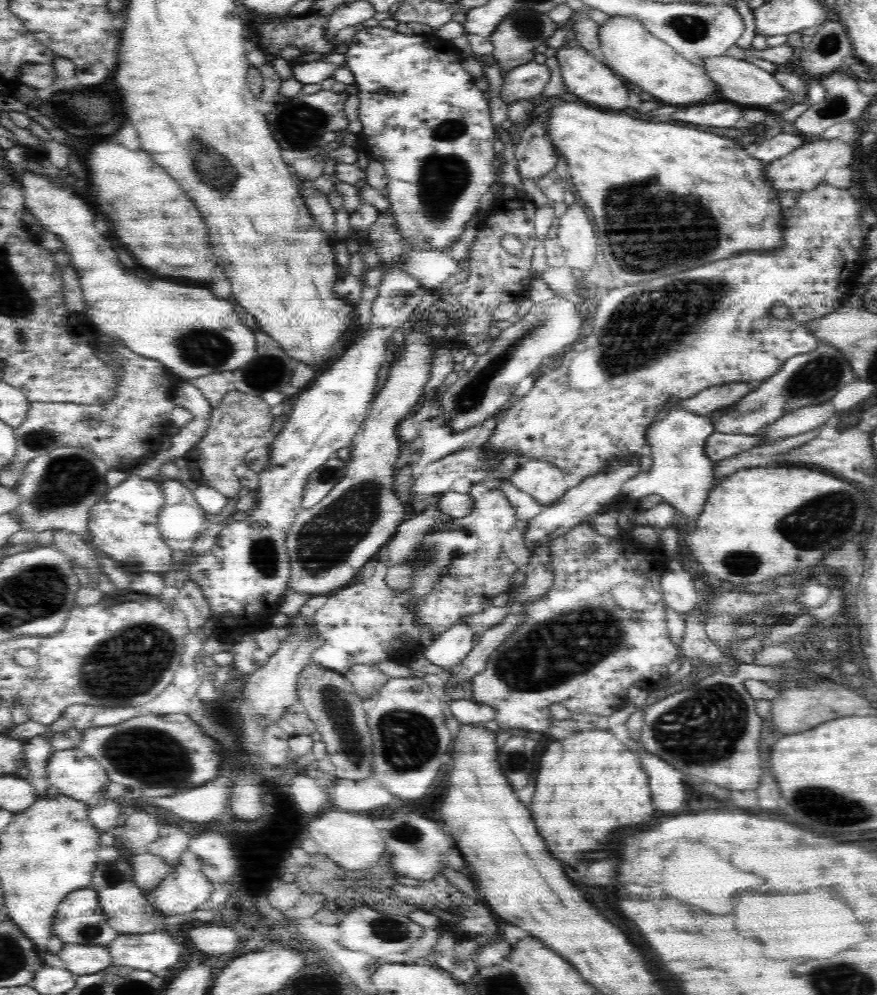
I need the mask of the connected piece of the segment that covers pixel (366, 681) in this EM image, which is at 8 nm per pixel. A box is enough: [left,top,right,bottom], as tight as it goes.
[345,665,389,701]

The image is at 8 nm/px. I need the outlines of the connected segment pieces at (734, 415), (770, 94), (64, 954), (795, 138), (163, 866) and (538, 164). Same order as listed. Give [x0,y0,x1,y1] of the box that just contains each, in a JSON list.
[[708,343,855,435],[704,55,792,109],[57,944,113,975],[745,132,808,163],[133,852,174,895],[514,112,558,180]]

